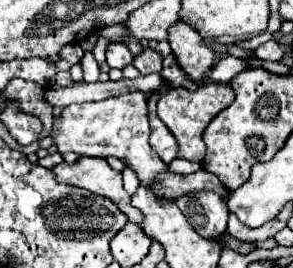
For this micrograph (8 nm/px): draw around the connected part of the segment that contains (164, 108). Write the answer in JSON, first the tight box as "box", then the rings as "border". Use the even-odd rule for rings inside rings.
{"box":[157,82,235,162],"border":[[[215,82],[199,84],[195,90],[171,88],[161,94],[161,98],[157,102],[157,114],[163,120],[163,124],[171,130],[175,140],[179,142],[179,158],[185,158],[191,162],[201,162],[201,158],[205,156],[205,142],[201,138],[203,130],[233,100],[235,100],[233,88],[229,84],[215,84]]]}

